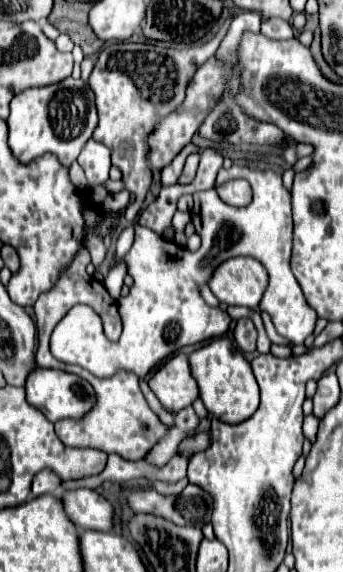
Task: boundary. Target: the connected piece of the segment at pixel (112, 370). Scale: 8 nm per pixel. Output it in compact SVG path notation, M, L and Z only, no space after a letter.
M232 166L230 170L220 170L216 184L224 184L230 178L244 178L250 182L254 200L246 208L232 208L220 200L216 190L206 190L206 192L196 192L194 194L194 208L192 208L192 218L196 224L196 232L202 238L202 246L196 252L188 252L182 246L176 246L174 242L166 242L166 238L160 238L156 232L140 226L138 222L134 224L134 244L130 252L120 260L126 264L128 274L134 278L134 288L130 288L130 294L126 298L120 298L120 316L122 316L122 336L120 342L105 345L103 326L101 318L90 306L77 304L56 324L52 338L50 338L50 350L52 354L66 362L66 364L78 364L86 370L90 370L94 376L108 378L114 376L118 370L128 370L134 372L136 376L144 378L158 362L166 360L170 352L180 350L182 346L198 344L208 338L220 338L226 334L230 326L230 316L222 310L210 308L198 294L198 284L206 284L224 260L234 258L234 256L250 256L256 258L268 272L268 288L264 292L264 298L260 302L260 310L266 310L272 318L272 324L276 326L276 332L286 338L292 344L302 344L306 336L312 334L314 324L316 324L316 312L306 304L306 298L302 294L300 284L296 282L292 270L290 270L290 248L292 248L292 210L290 210L290 192L284 190L282 178L274 174L272 170L252 170L248 166Z

